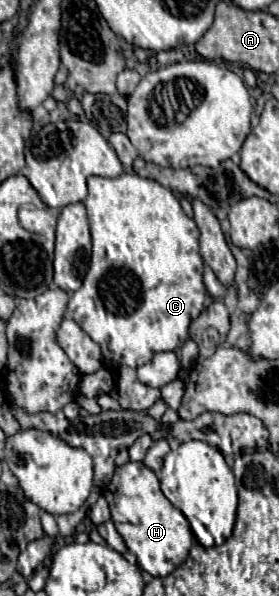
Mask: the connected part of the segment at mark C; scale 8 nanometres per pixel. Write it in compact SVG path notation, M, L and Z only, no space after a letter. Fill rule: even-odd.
M123 173L115 179L107 179L107 177L89 177L87 179L89 185L89 195L85 199L85 207L87 207L87 215L91 219L89 227L91 227L91 237L93 237L93 253L91 253L91 265L89 271L83 279L83 285L71 295L69 305L67 305L67 317L77 321L77 325L101 347L103 359L115 365L127 365L131 369L149 363L151 357L155 353L163 353L163 351L175 351L177 347L181 347L187 341L187 331L189 331L189 323L203 311L203 303L205 303L205 295L207 289L203 285L203 259L199 255L199 229L195 225L195 221L191 217L187 217L177 201L177 197L171 193L171 189L159 185L153 179L143 179L135 173Z

